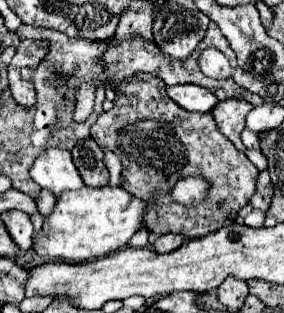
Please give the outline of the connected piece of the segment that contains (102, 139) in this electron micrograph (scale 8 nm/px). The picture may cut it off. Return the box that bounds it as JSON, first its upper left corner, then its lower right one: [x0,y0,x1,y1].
[91,73,259,239]

